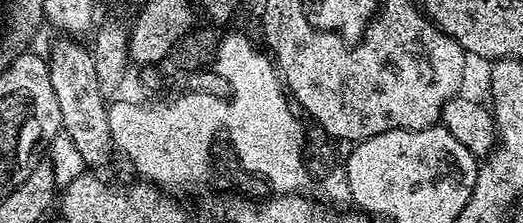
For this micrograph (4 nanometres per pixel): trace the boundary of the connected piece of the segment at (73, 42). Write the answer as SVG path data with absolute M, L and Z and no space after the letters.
M63 39L51 49L49 56L49 83L53 83L53 91L57 95L57 107L61 107L62 132L67 133L73 148L79 152L84 166L99 171L102 165L111 161L113 146L109 131L108 102L97 81L96 64L92 50L82 45L79 39Z

